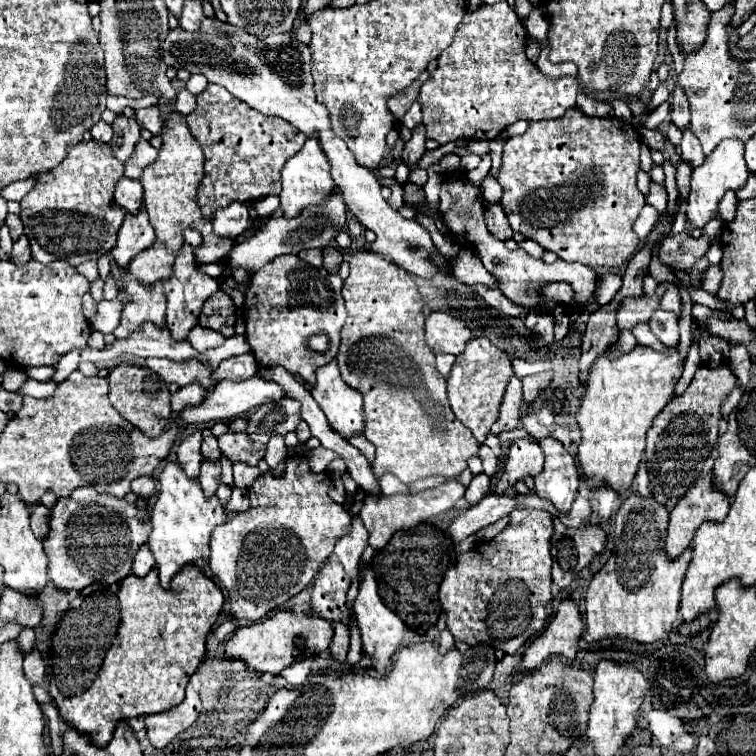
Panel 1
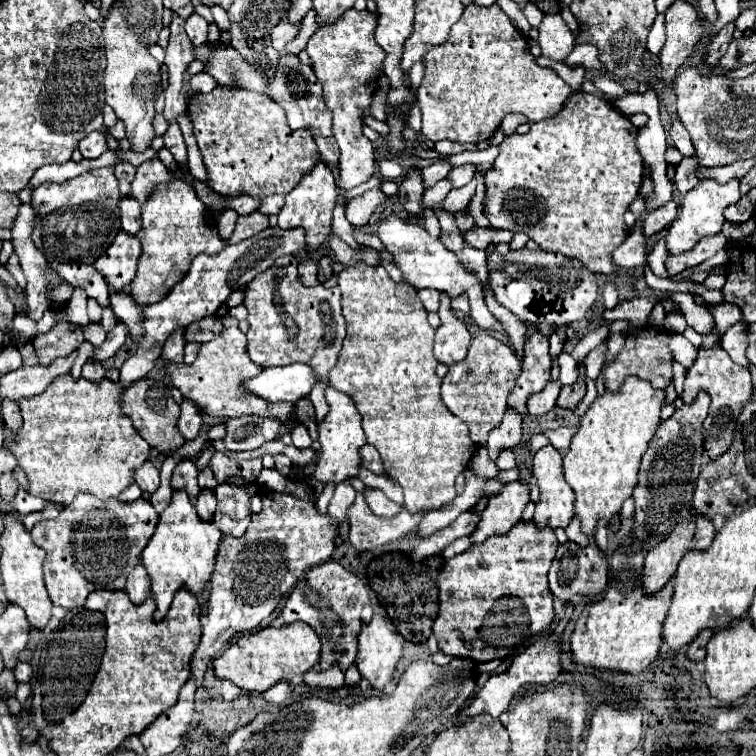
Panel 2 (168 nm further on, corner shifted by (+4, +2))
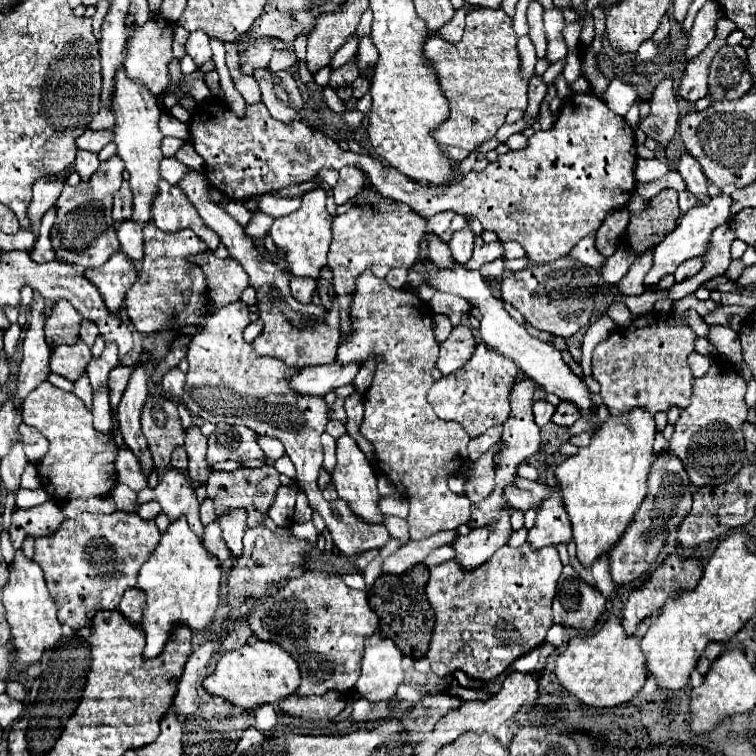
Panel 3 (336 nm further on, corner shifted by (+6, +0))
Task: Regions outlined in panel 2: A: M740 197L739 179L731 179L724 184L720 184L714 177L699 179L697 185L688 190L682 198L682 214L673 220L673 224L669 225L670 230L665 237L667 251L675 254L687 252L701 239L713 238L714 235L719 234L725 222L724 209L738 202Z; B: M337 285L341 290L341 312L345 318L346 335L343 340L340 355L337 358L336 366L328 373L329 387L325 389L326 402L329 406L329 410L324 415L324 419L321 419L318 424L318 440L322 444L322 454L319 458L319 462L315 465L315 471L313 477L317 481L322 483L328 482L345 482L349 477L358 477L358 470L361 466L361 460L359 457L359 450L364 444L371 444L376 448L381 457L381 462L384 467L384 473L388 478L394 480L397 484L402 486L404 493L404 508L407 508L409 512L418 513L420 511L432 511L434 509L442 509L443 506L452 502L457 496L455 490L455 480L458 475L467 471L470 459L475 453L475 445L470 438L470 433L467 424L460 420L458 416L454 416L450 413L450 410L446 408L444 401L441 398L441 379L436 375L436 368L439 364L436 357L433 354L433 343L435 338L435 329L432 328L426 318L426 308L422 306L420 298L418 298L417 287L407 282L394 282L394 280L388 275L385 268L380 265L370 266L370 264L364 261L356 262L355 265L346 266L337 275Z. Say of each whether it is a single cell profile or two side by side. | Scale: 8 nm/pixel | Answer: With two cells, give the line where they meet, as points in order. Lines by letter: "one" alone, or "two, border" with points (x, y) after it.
A: one
B: two, border (329, 387), (343, 391), (353, 399), (361, 418), (360, 425), (367, 442)

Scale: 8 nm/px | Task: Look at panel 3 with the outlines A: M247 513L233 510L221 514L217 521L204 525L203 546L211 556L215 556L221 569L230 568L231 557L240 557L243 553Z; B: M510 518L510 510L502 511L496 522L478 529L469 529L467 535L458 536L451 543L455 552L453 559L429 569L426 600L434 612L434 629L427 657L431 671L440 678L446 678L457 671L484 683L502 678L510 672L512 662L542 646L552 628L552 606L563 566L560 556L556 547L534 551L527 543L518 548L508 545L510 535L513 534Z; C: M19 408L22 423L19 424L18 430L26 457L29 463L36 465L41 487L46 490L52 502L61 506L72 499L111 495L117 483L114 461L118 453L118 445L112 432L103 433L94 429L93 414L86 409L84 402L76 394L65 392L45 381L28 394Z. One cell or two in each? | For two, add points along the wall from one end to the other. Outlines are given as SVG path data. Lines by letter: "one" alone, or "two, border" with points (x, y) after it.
A: two, border (217, 521), (223, 540), (232, 556)
B: two, border (507, 544), (502, 545), (486, 561), (471, 571), (464, 571), (452, 559)
C: two, border (22, 421), (36, 427), (48, 441), (48, 451), (36, 465)

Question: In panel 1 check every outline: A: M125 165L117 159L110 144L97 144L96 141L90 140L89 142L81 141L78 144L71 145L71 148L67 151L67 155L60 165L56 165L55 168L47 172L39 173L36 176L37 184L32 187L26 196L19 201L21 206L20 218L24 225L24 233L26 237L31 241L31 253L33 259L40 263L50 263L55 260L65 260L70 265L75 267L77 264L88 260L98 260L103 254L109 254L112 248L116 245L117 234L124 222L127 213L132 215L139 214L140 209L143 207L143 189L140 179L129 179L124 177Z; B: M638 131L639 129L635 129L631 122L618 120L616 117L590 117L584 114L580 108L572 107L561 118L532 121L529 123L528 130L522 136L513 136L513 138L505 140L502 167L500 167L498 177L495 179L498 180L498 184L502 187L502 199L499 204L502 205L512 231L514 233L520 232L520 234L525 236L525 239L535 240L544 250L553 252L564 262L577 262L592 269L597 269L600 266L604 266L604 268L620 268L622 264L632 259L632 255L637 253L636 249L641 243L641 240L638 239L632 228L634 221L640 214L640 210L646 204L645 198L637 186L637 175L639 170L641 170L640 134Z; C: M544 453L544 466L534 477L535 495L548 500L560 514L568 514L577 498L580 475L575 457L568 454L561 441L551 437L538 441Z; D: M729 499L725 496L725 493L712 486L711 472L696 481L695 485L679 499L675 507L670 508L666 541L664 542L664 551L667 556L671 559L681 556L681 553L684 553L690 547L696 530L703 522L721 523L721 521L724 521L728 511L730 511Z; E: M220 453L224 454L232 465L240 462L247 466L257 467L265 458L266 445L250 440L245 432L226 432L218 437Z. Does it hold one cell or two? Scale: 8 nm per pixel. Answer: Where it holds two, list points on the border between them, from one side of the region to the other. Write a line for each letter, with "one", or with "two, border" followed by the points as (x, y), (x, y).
A: two, border (123, 177), (115, 185), (113, 198), (127, 212)
B: one
C: one
D: one
E: one

